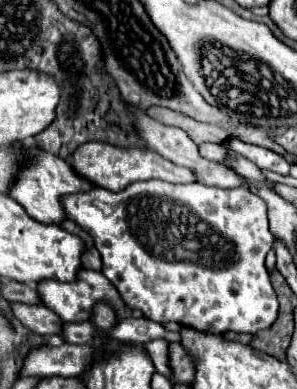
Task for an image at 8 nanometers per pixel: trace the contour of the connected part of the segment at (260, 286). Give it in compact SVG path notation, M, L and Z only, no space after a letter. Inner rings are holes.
M163 180L133 182L121 192L93 186L87 192L61 196L61 206L69 220L77 222L95 238L95 246L103 260L103 274L119 290L127 308L139 308L145 318L155 322L177 322L201 332L249 332L269 328L277 318L277 296L271 288L265 268L265 256L273 246L267 222L267 204L247 188L211 188L199 182L171 184ZM93 202L113 206L113 214L105 216Z

